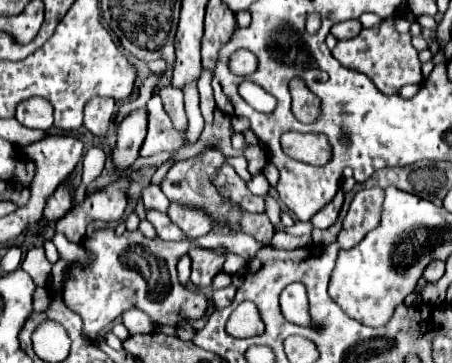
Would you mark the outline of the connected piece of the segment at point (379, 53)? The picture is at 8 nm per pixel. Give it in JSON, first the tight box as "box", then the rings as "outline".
{"box":[332,17,422,95],"outline":[[[388,17],[370,29],[362,29],[356,37],[346,39],[346,41],[338,41],[336,47],[332,49],[334,59],[338,59],[348,69],[354,69],[354,71],[368,75],[384,95],[394,95],[408,83],[414,83],[414,85],[422,83],[418,51],[410,43],[412,35],[398,33],[392,19],[394,17]]]}

